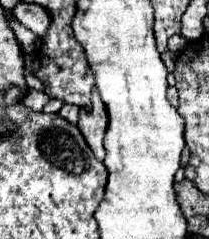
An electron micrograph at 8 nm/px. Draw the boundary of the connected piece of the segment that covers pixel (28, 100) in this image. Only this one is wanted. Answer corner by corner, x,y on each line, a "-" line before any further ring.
33,89
21,99
21,103
23,103
25,107
31,107
33,111
41,111
43,105
49,103
49,101
51,101
51,99
49,99
43,91
33,91

